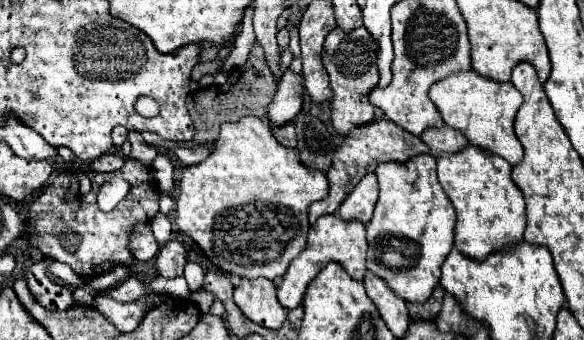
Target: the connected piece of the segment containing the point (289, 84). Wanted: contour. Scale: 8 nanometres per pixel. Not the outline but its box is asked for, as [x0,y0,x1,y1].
[269,69,303,127]

